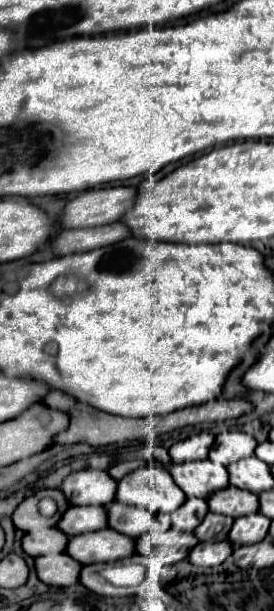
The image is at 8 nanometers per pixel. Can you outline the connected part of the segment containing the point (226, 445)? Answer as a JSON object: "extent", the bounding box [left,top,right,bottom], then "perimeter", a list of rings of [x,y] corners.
{"extent":[208,431,258,467],"perimeter":[[[224,431],[216,437],[208,459],[228,467],[232,461],[240,461],[244,457],[250,457],[254,453],[256,445],[258,445],[258,441],[252,435],[246,435],[240,431]]]}

